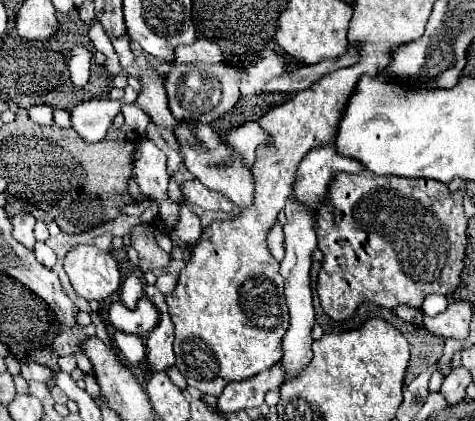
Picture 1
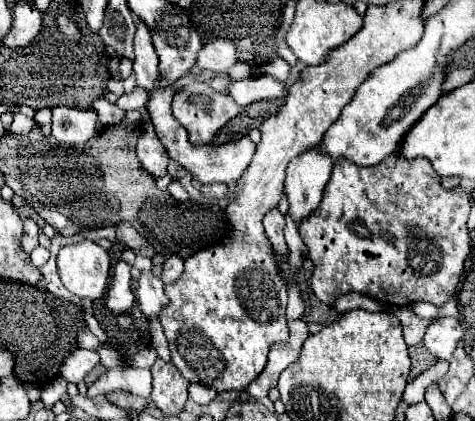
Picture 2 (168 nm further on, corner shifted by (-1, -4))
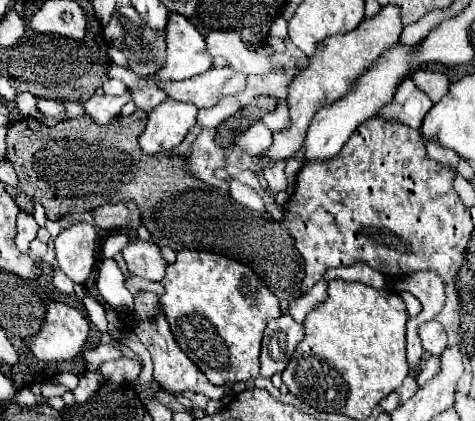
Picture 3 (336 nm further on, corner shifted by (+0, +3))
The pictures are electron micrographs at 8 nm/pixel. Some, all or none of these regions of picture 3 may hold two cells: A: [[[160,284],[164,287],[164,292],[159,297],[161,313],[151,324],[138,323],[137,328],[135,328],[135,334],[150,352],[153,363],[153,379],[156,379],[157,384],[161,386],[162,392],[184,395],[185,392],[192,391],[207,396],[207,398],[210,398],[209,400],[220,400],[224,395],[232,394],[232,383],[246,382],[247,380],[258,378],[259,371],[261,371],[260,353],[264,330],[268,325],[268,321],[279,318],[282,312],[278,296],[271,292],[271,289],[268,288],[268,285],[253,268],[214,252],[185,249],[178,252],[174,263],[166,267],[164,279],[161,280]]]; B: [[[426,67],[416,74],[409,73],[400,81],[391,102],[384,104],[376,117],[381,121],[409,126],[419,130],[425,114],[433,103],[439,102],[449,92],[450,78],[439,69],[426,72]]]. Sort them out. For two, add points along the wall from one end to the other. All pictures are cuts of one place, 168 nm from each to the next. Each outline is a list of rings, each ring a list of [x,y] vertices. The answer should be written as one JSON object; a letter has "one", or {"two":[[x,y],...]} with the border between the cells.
{"A":{"two":[[161,313],[177,345],[202,373],[215,385],[221,385],[224,382],[231,383]]},"B":{"two":[[415,74],[413,81],[427,94],[432,103]]}}

